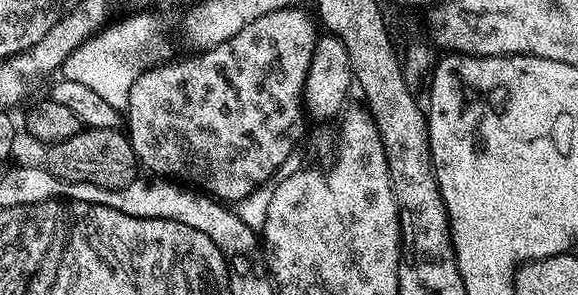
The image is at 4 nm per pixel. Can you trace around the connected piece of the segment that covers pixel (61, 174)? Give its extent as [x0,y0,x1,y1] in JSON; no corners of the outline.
[47,128,138,190]

